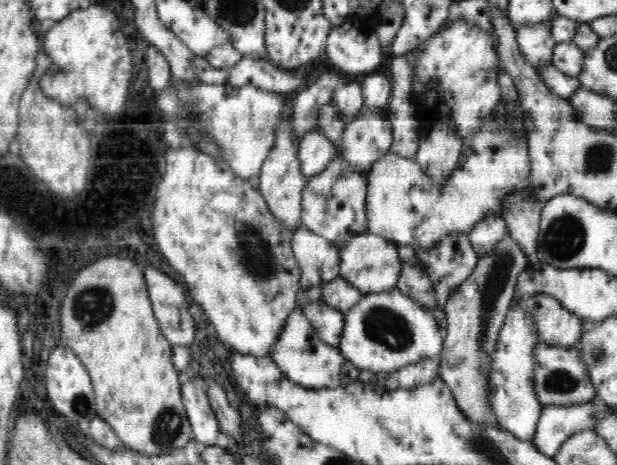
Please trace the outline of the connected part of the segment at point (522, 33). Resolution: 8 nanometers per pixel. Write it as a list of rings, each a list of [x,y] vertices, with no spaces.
[[[551,19],[535,26],[517,26],[516,41],[531,67],[552,64],[556,42],[552,39]]]

